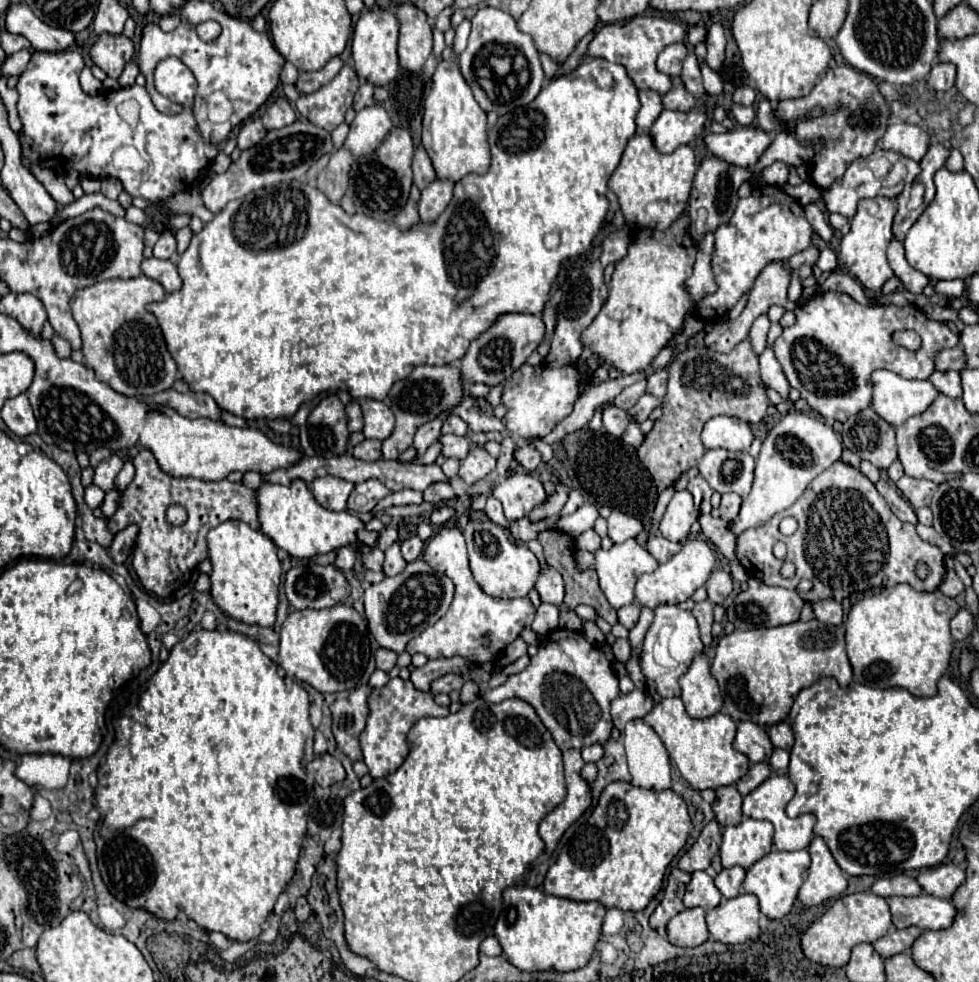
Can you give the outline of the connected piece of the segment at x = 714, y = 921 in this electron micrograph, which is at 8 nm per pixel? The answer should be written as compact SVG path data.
M744 893L744 895L738 895L734 899L726 899L726 901L722 899L722 903L718 907L714 907L706 913L706 923L708 923L710 935L716 941L720 941L720 943L746 943L746 941L752 941L760 935L758 917L760 917L758 897Z

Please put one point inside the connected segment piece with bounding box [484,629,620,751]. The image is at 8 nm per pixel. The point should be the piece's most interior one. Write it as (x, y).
(569, 682)

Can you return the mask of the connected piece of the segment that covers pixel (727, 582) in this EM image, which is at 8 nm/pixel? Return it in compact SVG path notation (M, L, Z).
M722 569L714 571L710 575L708 583L706 583L706 589L708 589L708 599L712 603L722 603L732 591L732 577L730 577L730 573L726 573Z

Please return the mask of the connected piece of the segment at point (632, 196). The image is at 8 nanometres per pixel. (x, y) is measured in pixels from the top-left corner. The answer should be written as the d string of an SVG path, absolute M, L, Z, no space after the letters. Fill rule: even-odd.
M636 133L630 137L622 161L608 181L608 187L618 195L620 209L630 227L654 227L664 231L682 215L690 197L694 175L696 159L688 145L664 155L656 151L650 133Z

